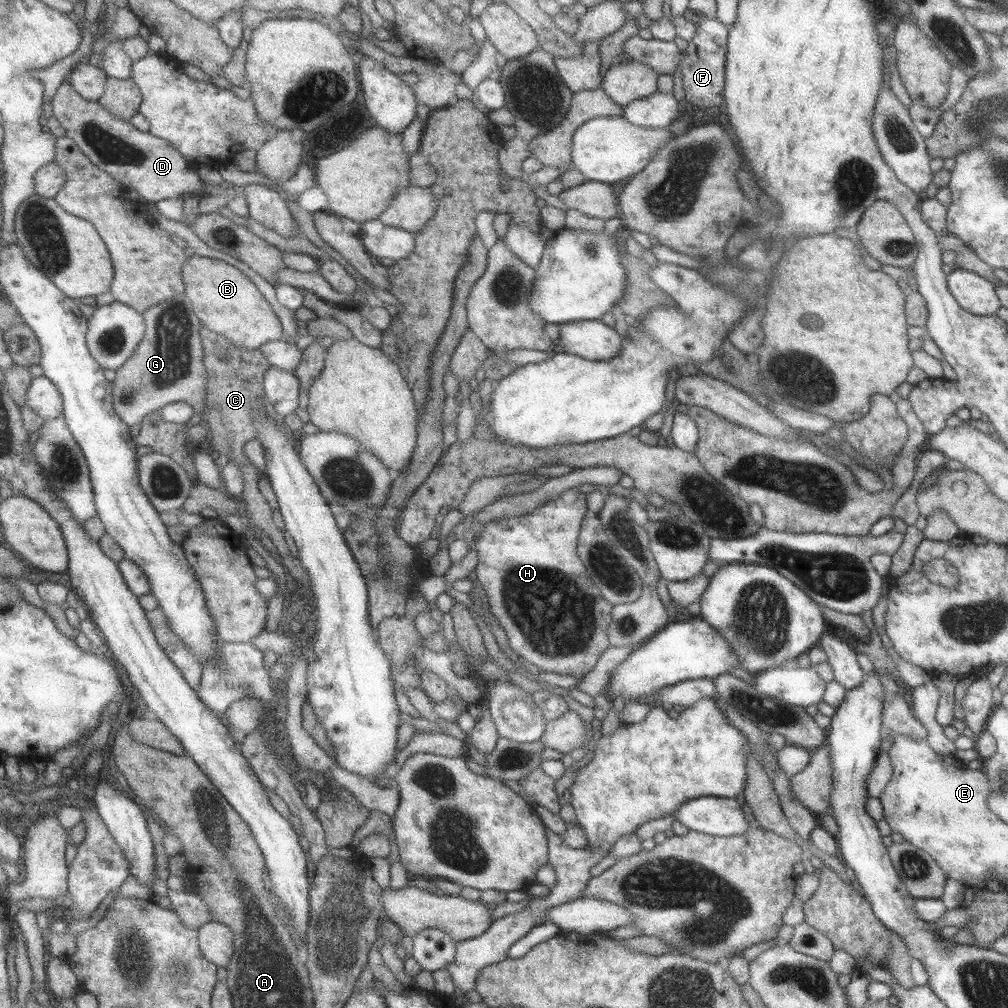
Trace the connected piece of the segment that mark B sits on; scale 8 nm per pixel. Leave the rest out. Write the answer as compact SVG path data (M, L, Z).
M198 254L191 255L184 264L184 282L186 283L185 293L191 299L197 317L217 336L230 339L235 345L247 348L247 350L257 350L269 342L284 339L283 326L277 314L273 312L271 303L265 300L265 296L259 292L259 288L251 282L249 276L243 274L239 268L227 264L225 260L198 256Z

